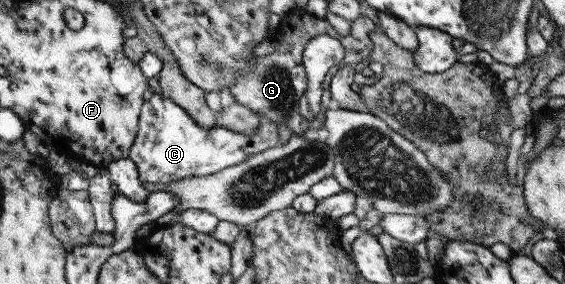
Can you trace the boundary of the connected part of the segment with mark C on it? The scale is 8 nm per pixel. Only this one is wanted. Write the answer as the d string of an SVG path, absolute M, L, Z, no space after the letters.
M151 94L140 108L137 133L130 146L128 158L137 168L141 183L168 184L185 179L186 176L210 176L241 163L252 154L280 146L276 127L274 122L263 120L252 135L234 133L218 126L203 129L172 100L160 94Z

